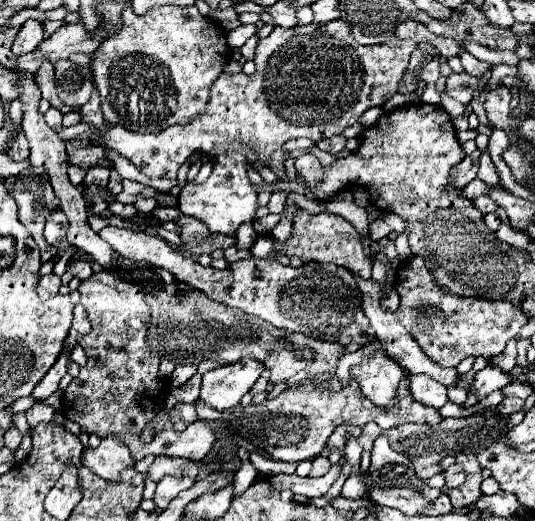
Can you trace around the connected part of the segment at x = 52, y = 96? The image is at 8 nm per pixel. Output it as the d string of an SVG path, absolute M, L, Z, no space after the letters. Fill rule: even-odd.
M44 60L40 70L36 72L36 82L40 86L40 92L42 92L42 98L50 102L52 108L62 108L62 100L58 98L58 92L56 92L56 84L54 84L54 66Z

